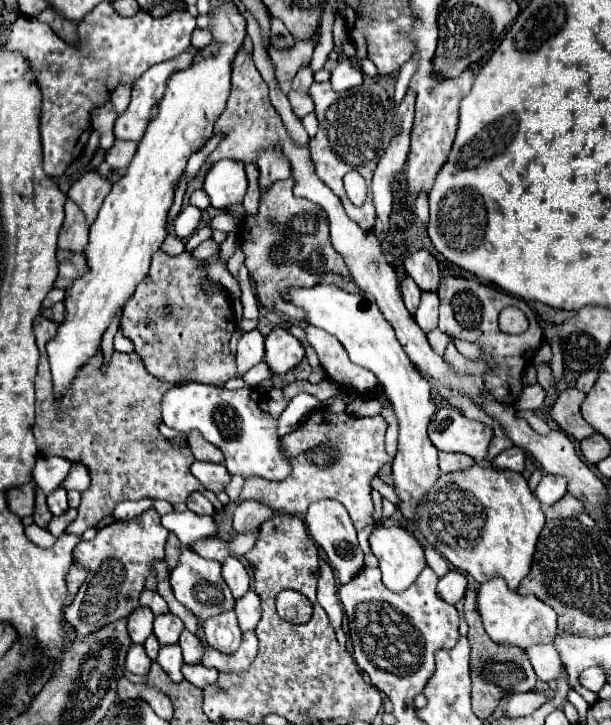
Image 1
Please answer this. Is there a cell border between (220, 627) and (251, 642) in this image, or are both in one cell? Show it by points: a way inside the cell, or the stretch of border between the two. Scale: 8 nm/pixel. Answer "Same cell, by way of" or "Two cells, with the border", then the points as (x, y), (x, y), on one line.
Two cells, with the border (208, 646), (212, 649), (217, 649), (220, 653), (233, 655), (241, 645), (243, 632)

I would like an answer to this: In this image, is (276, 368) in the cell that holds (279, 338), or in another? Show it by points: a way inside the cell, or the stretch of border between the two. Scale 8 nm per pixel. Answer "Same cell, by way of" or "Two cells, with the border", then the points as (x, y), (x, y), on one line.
Same cell, by way of (273, 353)

